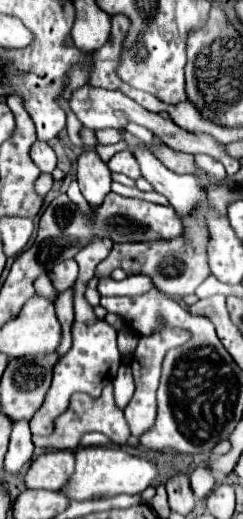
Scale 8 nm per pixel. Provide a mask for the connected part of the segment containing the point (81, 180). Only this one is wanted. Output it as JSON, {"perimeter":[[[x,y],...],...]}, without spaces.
{"perimeter":[[[82,150],[78,156],[78,184],[90,206],[100,204],[110,192],[110,170],[96,150]]]}

